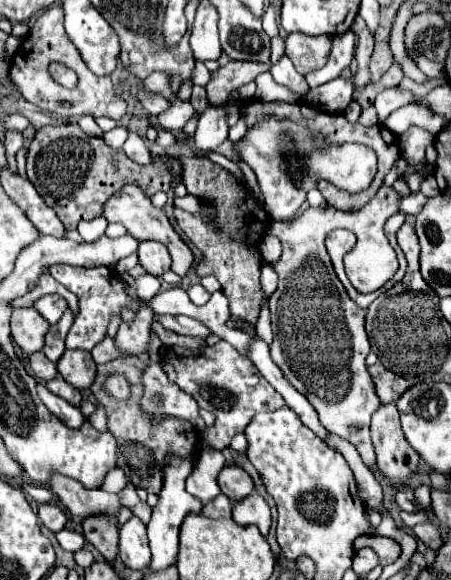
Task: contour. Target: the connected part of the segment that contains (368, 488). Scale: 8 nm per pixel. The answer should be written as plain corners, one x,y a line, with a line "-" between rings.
332,437
328,441
330,447
336,447
344,459
348,461
350,469
354,471
354,477
356,477
356,483
358,483
358,493
360,493
360,499
364,501
364,505
368,509
378,509
378,507
384,507
384,497
382,497
382,487
380,483
376,481
374,473
362,463
362,457
358,455
356,447
352,443
348,443
346,439
340,439
340,437

